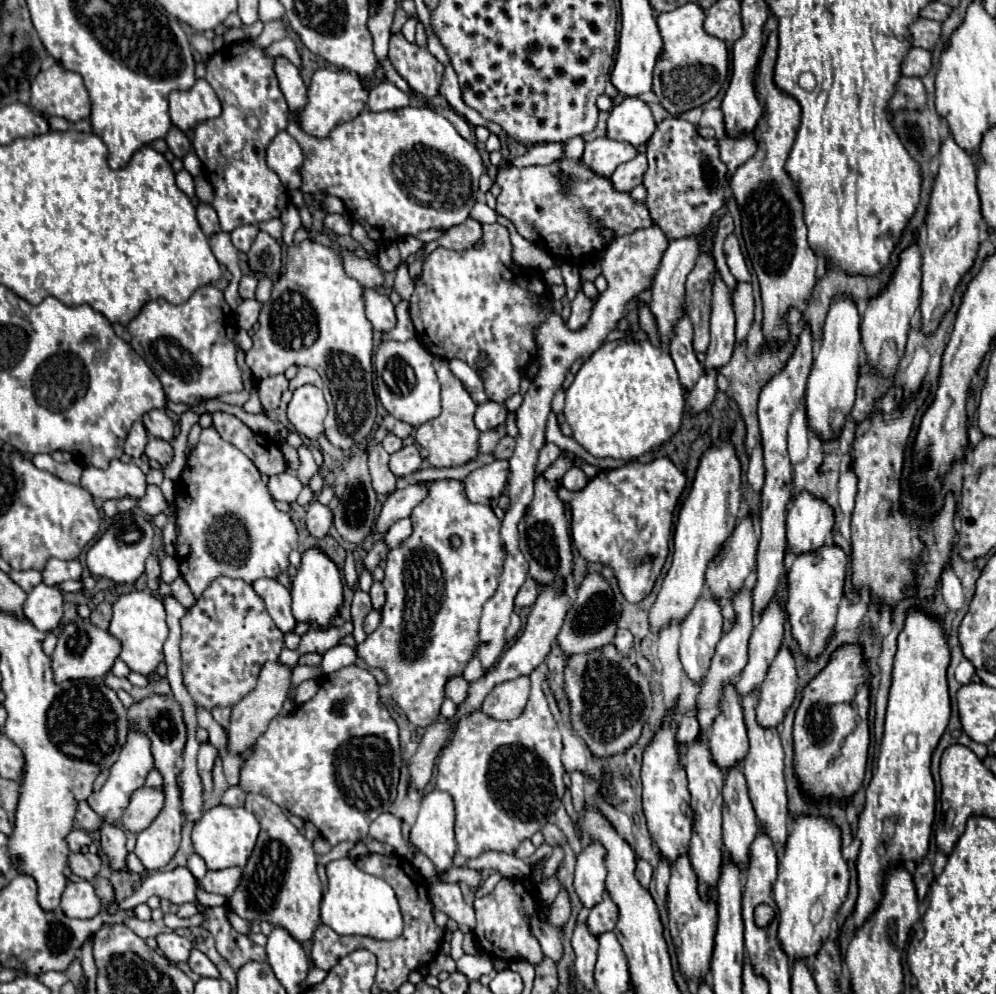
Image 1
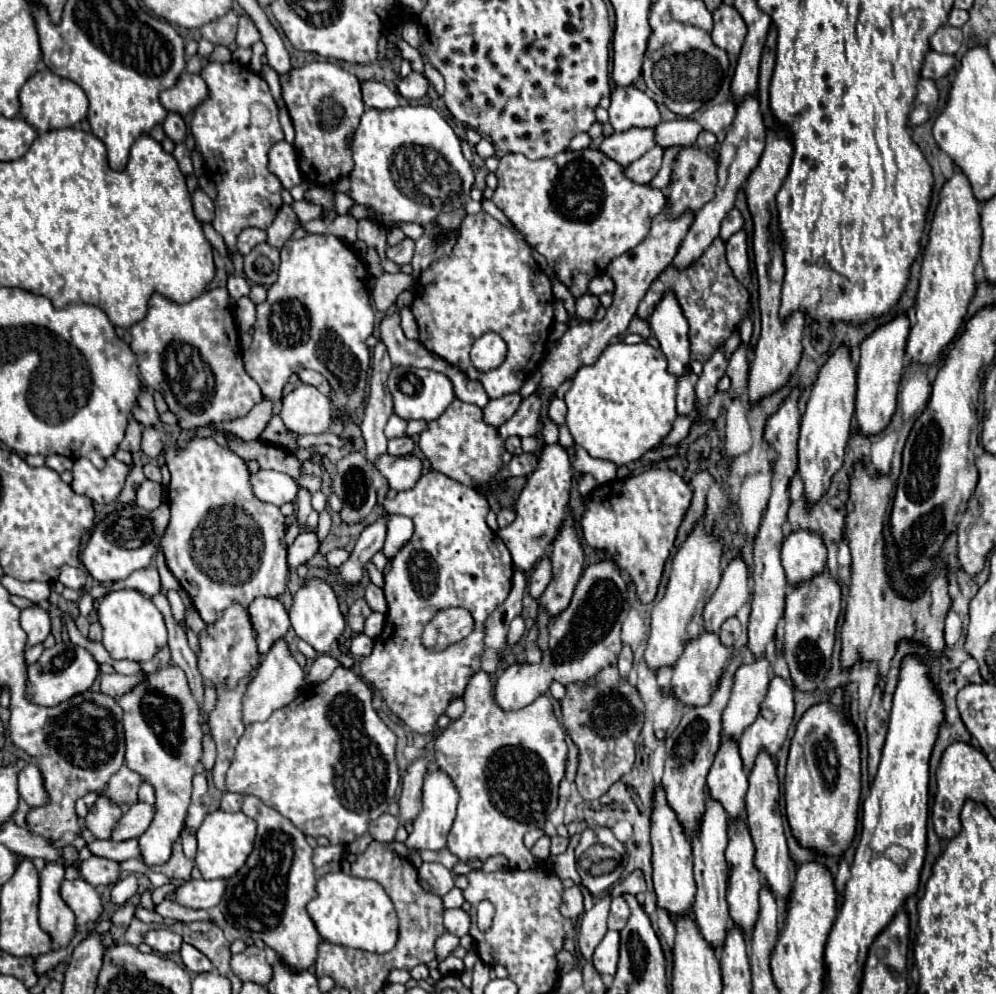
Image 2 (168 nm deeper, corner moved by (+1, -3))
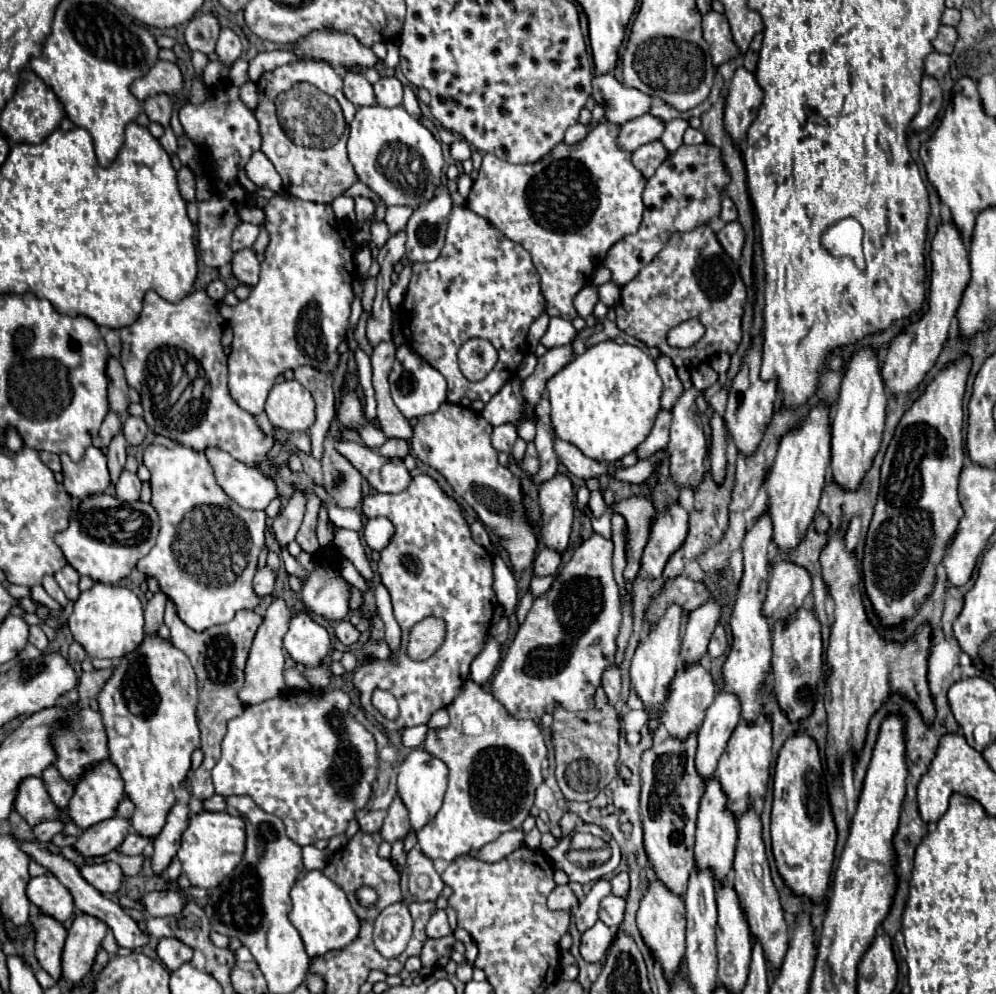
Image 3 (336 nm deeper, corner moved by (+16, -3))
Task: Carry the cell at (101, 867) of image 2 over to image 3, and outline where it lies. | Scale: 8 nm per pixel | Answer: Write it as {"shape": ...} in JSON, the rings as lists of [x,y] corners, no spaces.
{"shape":[[[112,861],[84,865],[84,867],[80,867],[80,873],[100,893],[116,893],[120,889],[122,869]]]}

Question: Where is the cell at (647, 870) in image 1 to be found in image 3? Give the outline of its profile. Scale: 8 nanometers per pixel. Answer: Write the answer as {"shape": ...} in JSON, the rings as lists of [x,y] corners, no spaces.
{"shape":[[[618,873],[610,883],[612,883],[612,893],[614,895],[618,895],[618,897],[626,897],[628,895],[628,889],[630,889],[628,873]]]}

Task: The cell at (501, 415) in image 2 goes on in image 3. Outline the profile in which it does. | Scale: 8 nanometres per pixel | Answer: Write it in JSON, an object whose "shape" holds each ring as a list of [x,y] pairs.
{"shape":[[[518,377],[510,379],[484,407],[484,411],[480,413],[490,425],[504,425],[504,423],[512,423],[520,417],[524,403],[520,399],[520,385],[522,381]]]}

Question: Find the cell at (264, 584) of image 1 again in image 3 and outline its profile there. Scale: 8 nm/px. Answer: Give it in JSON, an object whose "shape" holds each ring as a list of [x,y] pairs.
{"shape":[[[168,599],[164,623],[170,629],[170,641],[188,655],[188,659],[196,671],[196,677],[198,677],[200,701],[196,707],[196,717],[198,717],[198,727],[200,727],[200,735],[202,735],[204,761],[202,761],[200,769],[196,769],[194,775],[190,777],[190,783],[192,783],[192,795],[204,801],[214,795],[210,771],[216,765],[216,759],[220,757],[220,743],[226,735],[226,723],[230,719],[242,715],[242,711],[244,711],[244,707],[240,707],[240,701],[236,699],[236,693],[244,685],[244,663],[248,657],[252,639],[256,635],[256,629],[262,625],[262,617],[252,609],[242,609],[234,615],[232,621],[228,621],[224,625],[216,625],[204,633],[196,633],[178,617],[176,605]]]}

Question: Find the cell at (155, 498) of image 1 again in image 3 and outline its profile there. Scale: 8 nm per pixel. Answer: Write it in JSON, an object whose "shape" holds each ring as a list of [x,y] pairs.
{"shape":[[[122,471],[120,479],[116,483],[116,497],[124,503],[134,503],[140,499],[140,487],[142,487],[142,481],[138,479],[136,473]]]}

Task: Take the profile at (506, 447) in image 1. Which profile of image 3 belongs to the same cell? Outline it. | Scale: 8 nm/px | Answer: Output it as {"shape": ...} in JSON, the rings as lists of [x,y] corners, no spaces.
{"shape":[[[512,423],[498,425],[498,427],[494,427],[494,431],[492,431],[492,447],[494,447],[496,451],[510,453],[516,437],[518,437],[518,435],[516,435],[516,427],[514,427]]]}

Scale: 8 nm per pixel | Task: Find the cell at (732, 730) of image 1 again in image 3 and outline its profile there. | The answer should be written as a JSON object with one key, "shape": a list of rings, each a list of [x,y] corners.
{"shape":[[[716,777],[706,779],[704,783],[704,795],[700,799],[698,819],[696,819],[696,865],[698,867],[712,867],[714,877],[718,881],[726,881],[732,861],[734,861],[734,849],[736,849],[736,819],[732,811],[728,809],[728,795],[724,793],[720,781]]]}

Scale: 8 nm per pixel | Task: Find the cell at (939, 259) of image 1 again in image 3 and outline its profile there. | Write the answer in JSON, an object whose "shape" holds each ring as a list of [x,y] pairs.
{"shape":[[[940,223],[932,247],[930,247],[930,295],[928,295],[928,311],[922,313],[922,317],[914,323],[908,323],[902,333],[898,333],[886,353],[884,365],[882,365],[882,377],[886,387],[894,395],[908,393],[916,389],[926,373],[934,367],[944,341],[948,339],[948,329],[952,323],[952,317],[960,305],[964,287],[968,283],[970,265],[968,265],[968,247],[962,241],[962,235],[954,223]]]}

